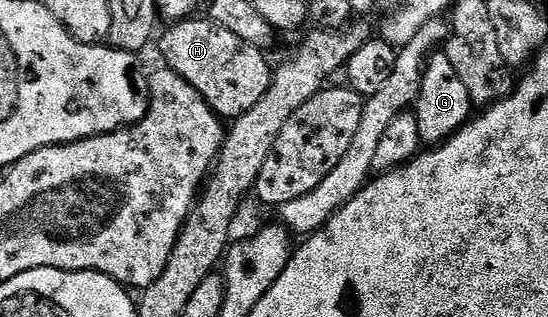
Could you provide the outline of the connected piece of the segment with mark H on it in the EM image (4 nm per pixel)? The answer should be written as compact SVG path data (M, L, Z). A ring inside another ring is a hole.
M209 18L173 23L160 40L165 65L187 80L224 120L240 118L254 108L272 83L273 69L261 47L254 46Z

